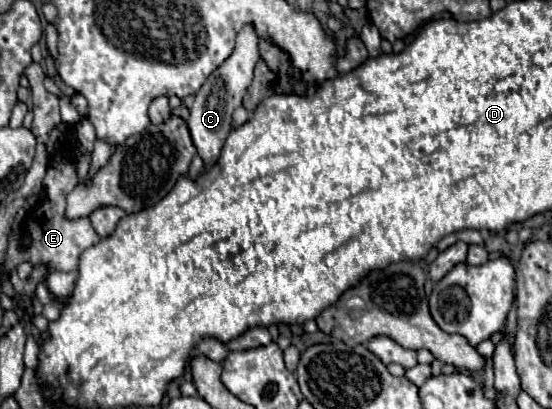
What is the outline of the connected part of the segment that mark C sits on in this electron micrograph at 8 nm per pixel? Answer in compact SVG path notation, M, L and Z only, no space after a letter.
M246 24L236 36L236 46L234 46L234 52L230 54L230 58L226 58L226 62L222 62L222 66L218 66L218 70L214 70L214 74L210 74L210 78L206 78L202 88L196 92L196 100L190 108L188 128L192 134L194 146L200 154L200 158L204 160L206 168L218 160L224 140L232 130L232 112L238 106L242 106L242 96L252 82L252 70L260 58L258 40L260 38L254 34L254 26Z

